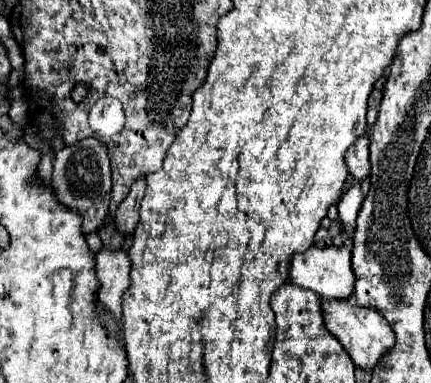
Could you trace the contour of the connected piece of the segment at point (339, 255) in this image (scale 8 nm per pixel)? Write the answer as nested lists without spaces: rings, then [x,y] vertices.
[[[312,245],[308,251],[292,255],[288,277],[292,285],[298,285],[302,289],[312,289],[322,299],[346,299],[354,293],[354,273],[350,269],[350,249],[348,247],[320,249]]]

